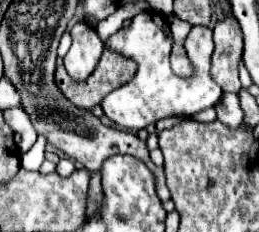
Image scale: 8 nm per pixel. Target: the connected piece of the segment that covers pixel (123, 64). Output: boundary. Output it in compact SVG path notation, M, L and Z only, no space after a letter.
M111 48L103 50L97 68L83 82L71 80L63 66L57 66L55 70L55 82L59 90L69 102L73 102L79 108L97 106L105 94L127 84L133 76L135 76L135 62L119 56Z

